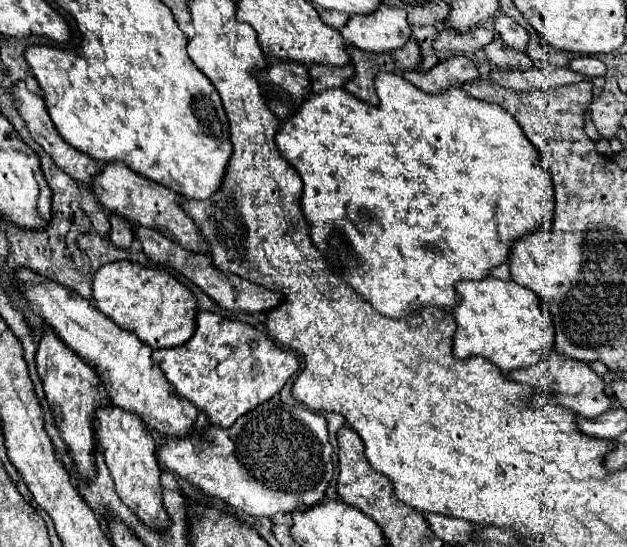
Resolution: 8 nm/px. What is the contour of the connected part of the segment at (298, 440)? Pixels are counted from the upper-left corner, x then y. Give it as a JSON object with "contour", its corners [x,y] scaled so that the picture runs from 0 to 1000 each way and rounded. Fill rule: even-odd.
{"contour":[[[427,733],[386,759],[370,781],[335,781],[316,806],[306,803],[262,803],[252,843],[319,890],[332,909],[354,912],[396,941],[434,949],[440,938],[501,927],[517,912],[533,868],[517,762],[485,744]]]}

